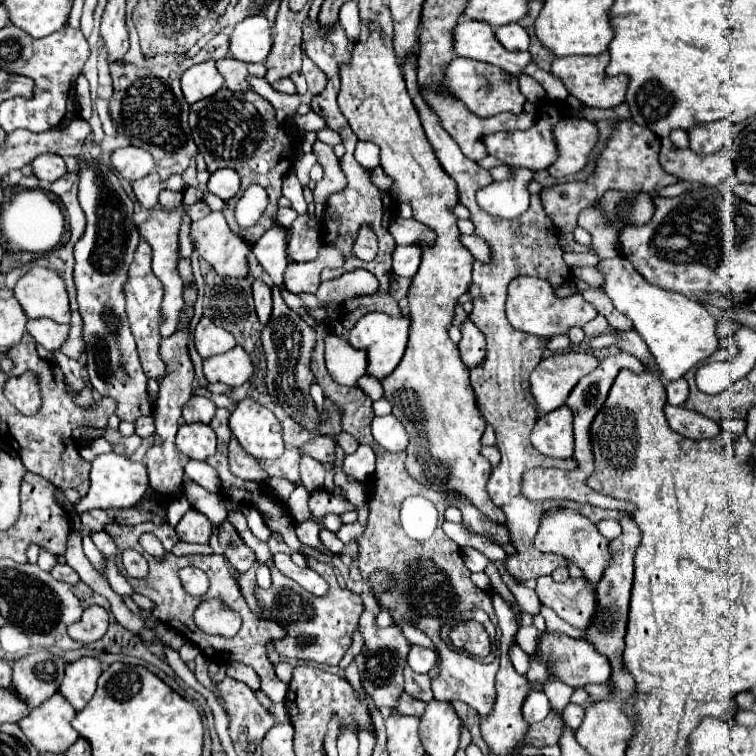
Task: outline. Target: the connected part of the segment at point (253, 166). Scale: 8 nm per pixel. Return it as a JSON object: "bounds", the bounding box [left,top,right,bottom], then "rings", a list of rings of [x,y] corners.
{"bounds":[189,88,295,244],"rings":[[[221,88],[211,98],[195,102],[191,106],[189,124],[193,130],[193,140],[205,156],[209,172],[215,172],[217,168],[233,168],[239,172],[243,186],[261,184],[267,190],[269,206],[261,220],[249,230],[233,230],[233,234],[255,244],[271,226],[277,224],[277,200],[283,196],[283,176],[293,166],[295,136],[289,132],[285,122],[277,122],[275,108],[265,98],[255,92],[233,92],[227,88]]]}

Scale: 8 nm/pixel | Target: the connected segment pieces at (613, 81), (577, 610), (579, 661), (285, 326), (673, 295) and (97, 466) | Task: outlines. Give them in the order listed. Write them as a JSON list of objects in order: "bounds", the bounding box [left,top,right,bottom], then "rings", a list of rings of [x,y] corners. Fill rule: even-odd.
[{"bounds":[551,50,627,108],"rings":[[[605,50],[601,56],[567,56],[567,58],[557,58],[551,66],[551,72],[557,74],[563,84],[567,86],[569,94],[579,98],[587,106],[597,106],[597,108],[613,108],[621,102],[625,102],[625,92],[627,92],[627,76],[607,76],[605,68],[609,64],[609,52]]]},{"bounds":[535,576,597,632],"rings":[[[539,576],[535,588],[543,606],[549,606],[565,622],[585,632],[587,624],[593,622],[597,602],[595,586],[591,586],[583,576],[569,578],[567,582],[555,582],[551,576]]]},{"bounds":[535,632,611,688],"rings":[[[543,632],[539,638],[539,646],[535,652],[535,658],[541,660],[545,666],[549,666],[553,670],[553,674],[569,684],[571,688],[579,688],[585,684],[603,684],[609,680],[611,676],[611,668],[609,668],[609,660],[599,654],[595,650],[595,646],[591,646],[591,642],[587,642],[585,638],[567,638],[563,634],[551,634],[551,632]]]},{"bounds":[261,286,319,430],"rings":[[[277,286],[273,290],[273,312],[267,326],[261,332],[261,342],[267,358],[267,390],[275,404],[283,406],[291,418],[295,418],[307,430],[315,428],[319,422],[319,414],[315,410],[315,402],[309,396],[309,386],[315,380],[309,358],[315,346],[315,330],[309,326],[299,314],[295,314],[281,298],[281,290]]]},{"bounds":[599,254,719,382],"rings":[[[621,254],[611,260],[603,260],[599,264],[599,270],[605,274],[603,288],[611,298],[613,306],[633,320],[633,328],[649,346],[659,366],[659,372],[667,382],[683,378],[689,368],[719,350],[719,322],[703,304],[689,300],[679,292],[661,290],[649,284]]]},{"bounds":[73,454,149,516],"rings":[[[99,454],[93,462],[91,462],[91,488],[89,494],[85,498],[79,500],[79,504],[75,504],[73,508],[73,516],[81,516],[85,510],[91,508],[101,508],[101,510],[109,510],[109,508],[131,508],[135,506],[143,494],[149,488],[149,478],[147,478],[147,468],[139,462],[133,462],[121,454]]]}]

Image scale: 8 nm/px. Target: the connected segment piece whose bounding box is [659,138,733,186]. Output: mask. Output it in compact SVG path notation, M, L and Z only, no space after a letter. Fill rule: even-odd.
M669 138L661 140L659 162L665 172L703 186L719 186L729 174L733 174L733 162L723 154L695 154L693 150L677 150Z

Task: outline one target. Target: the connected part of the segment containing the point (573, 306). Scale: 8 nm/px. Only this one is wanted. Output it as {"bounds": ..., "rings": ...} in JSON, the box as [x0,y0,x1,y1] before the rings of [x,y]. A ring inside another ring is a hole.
{"bounds":[507,276,597,338],"rings":[[[519,276],[509,284],[507,318],[509,318],[511,326],[517,330],[551,338],[557,334],[565,334],[571,326],[585,326],[595,316],[597,316],[595,306],[585,302],[581,298],[581,294],[573,294],[573,296],[569,296],[569,302],[565,302],[565,298],[558,298],[553,294],[553,289],[545,280]]]}

